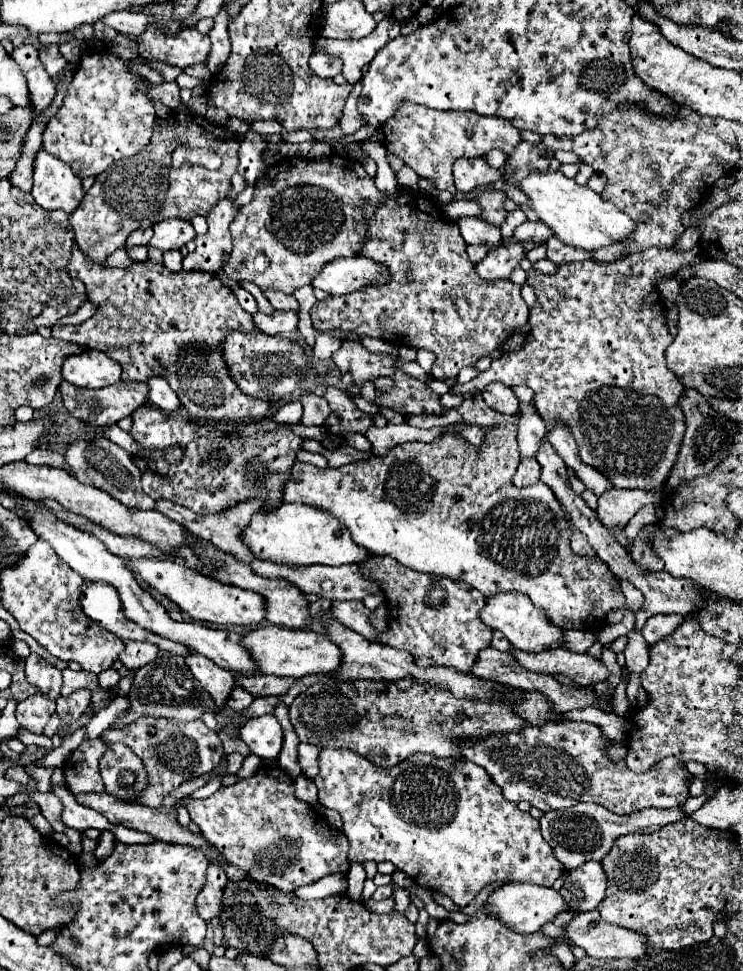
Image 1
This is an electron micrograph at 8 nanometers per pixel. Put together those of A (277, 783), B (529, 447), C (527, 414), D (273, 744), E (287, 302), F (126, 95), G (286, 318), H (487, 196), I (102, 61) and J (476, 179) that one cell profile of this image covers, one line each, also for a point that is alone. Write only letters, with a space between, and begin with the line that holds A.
A
B C
D
E
F I
G
H
J

